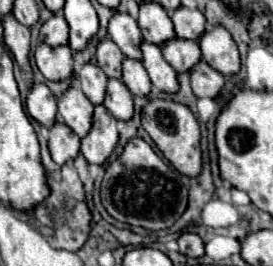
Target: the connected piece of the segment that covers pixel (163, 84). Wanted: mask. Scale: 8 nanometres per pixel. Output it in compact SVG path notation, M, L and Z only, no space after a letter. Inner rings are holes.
M142 43L142 55L144 55L144 67L154 83L164 93L176 93L178 91L178 73L174 67L162 57L162 49L152 43Z

